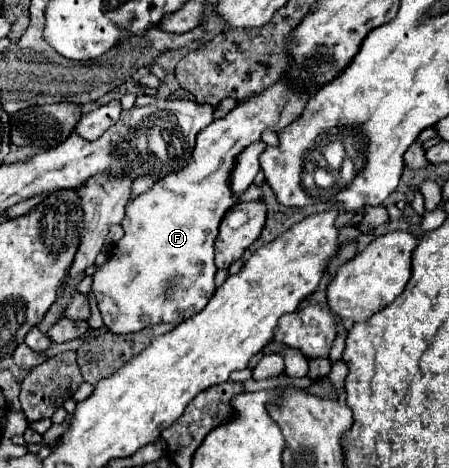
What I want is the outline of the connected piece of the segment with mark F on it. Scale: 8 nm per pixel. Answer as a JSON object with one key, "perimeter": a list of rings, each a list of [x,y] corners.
{"perimeter":[[[282,76],[264,92],[238,102],[236,108],[230,110],[224,118],[214,120],[204,130],[200,130],[196,136],[192,162],[182,172],[172,172],[170,176],[158,180],[148,192],[136,196],[126,206],[126,216],[120,222],[124,228],[124,236],[116,242],[116,248],[112,250],[110,258],[98,268],[92,284],[92,292],[96,296],[102,320],[110,332],[130,334],[162,322],[180,324],[192,318],[198,310],[202,310],[208,304],[212,292],[216,290],[214,240],[218,236],[218,224],[222,216],[236,204],[228,188],[234,156],[238,156],[240,148],[246,148],[246,144],[258,140],[264,130],[276,128],[280,124],[282,112],[286,110],[288,102],[292,102],[296,96],[294,88],[288,82],[290,80]]]}

